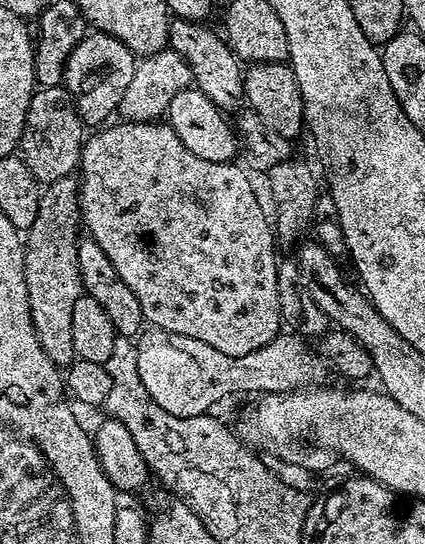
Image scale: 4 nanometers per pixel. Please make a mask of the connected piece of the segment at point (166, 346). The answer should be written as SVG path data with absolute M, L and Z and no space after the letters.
M155 327L143 331L136 343L136 370L140 370L144 390L148 390L160 410L168 410L168 414L176 414L176 418L207 415L217 400L237 392L296 392L318 386L328 373L321 355L315 349L313 352L306 345L309 343L297 334L279 334L268 346L260 346L260 350L243 356L220 354L220 350L208 346L208 342Z

